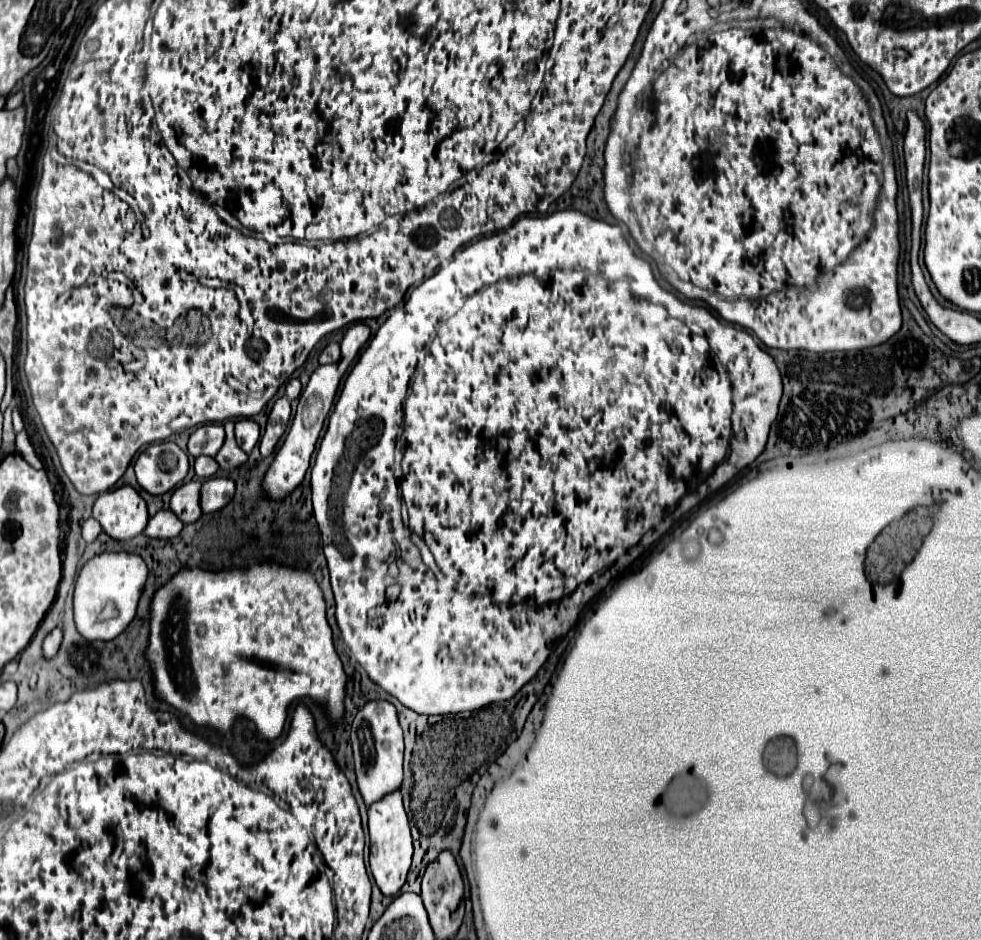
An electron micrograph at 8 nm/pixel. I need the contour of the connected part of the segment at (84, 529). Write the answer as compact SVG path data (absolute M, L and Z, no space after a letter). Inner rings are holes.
M87 519L87 521L81 525L81 535L83 535L85 543L95 541L99 533L101 533L101 529L99 529L99 523L95 523L95 519Z

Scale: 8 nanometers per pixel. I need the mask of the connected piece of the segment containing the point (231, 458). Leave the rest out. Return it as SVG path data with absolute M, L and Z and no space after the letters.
M227 421L225 423L225 443L223 447L219 449L219 453L215 455L215 461L221 469L233 469L233 467L239 467L247 461L247 453L237 445L235 441L235 435L233 435L233 421Z

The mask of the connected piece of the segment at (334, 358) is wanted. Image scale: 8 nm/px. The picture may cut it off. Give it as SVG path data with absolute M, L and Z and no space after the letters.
M329 343L323 349L323 353L319 357L319 363L325 365L325 363L337 363L337 361L339 361L339 343Z

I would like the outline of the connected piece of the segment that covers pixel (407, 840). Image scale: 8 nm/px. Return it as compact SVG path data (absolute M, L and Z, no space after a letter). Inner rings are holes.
M399 789L387 793L383 799L369 805L369 839L371 839L369 865L375 877L375 883L381 889L381 893L395 895L405 885L407 871L411 867L411 855L413 855L409 817L403 809Z

